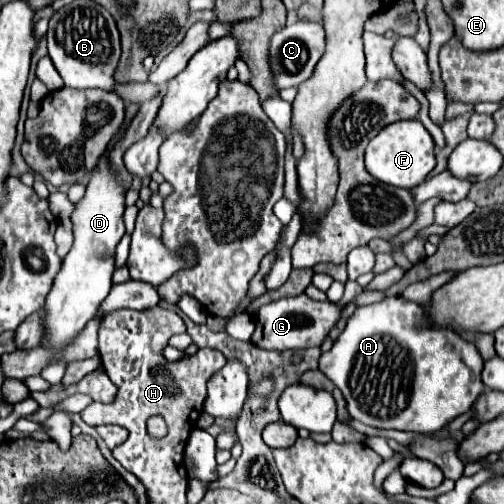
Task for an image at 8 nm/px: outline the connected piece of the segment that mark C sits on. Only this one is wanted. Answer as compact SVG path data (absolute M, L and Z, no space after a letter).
M308 21L286 23L280 31L276 31L272 35L270 45L268 45L274 85L278 89L298 87L302 81L306 81L312 75L314 65L318 63L322 51L324 51L324 27L322 27L322 23L308 23Z

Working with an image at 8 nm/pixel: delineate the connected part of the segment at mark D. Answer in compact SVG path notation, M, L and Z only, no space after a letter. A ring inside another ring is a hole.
M106 151L102 155L102 161L98 169L92 171L90 183L86 187L84 199L76 205L76 211L72 215L74 223L74 247L70 253L64 257L62 269L54 279L52 291L46 297L44 303L44 317L42 317L42 327L44 327L44 339L42 345L52 353L48 365L42 369L40 377L46 379L50 385L58 385L66 373L66 361L58 357L58 353L74 341L86 323L96 317L100 301L108 295L112 287L112 273L114 273L114 249L118 241L124 235L124 189L114 181L112 169L110 169L110 159Z

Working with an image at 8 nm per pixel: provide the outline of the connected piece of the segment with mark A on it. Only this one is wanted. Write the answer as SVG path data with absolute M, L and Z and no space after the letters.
M386 297L378 303L358 307L332 349L322 353L320 371L324 371L324 375L342 391L352 419L374 429L436 433L452 419L466 413L482 393L484 383L480 371L484 361L478 349L448 329L416 329L416 321L420 321L422 313L420 305L404 301L402 297Z

